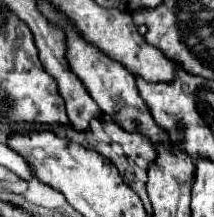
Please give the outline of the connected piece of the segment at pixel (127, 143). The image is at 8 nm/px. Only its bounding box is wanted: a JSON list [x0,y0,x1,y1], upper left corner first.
[100,115,154,169]

